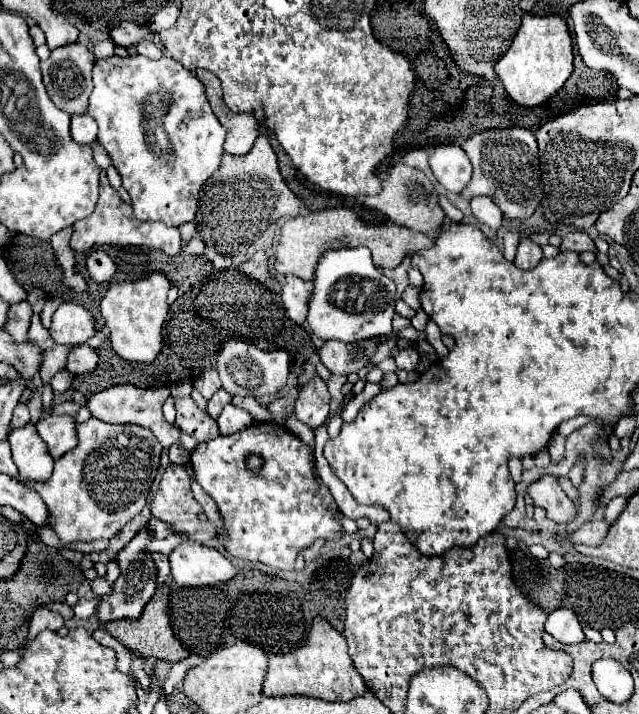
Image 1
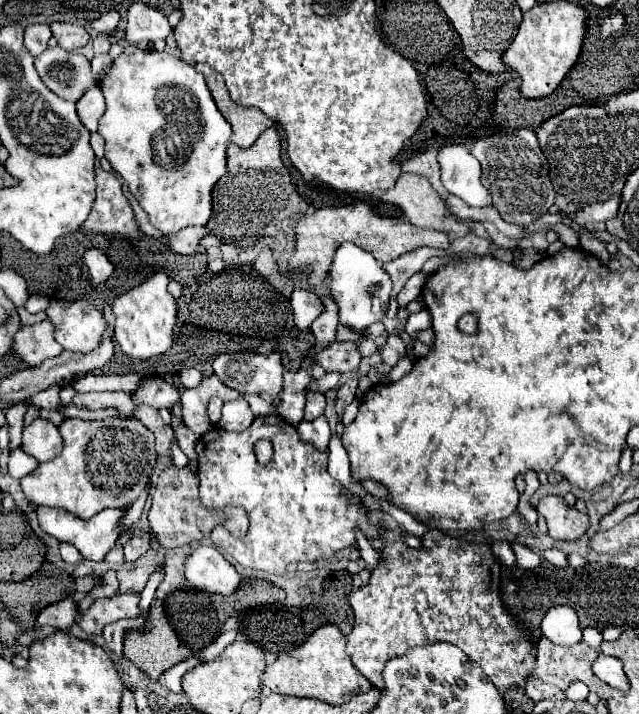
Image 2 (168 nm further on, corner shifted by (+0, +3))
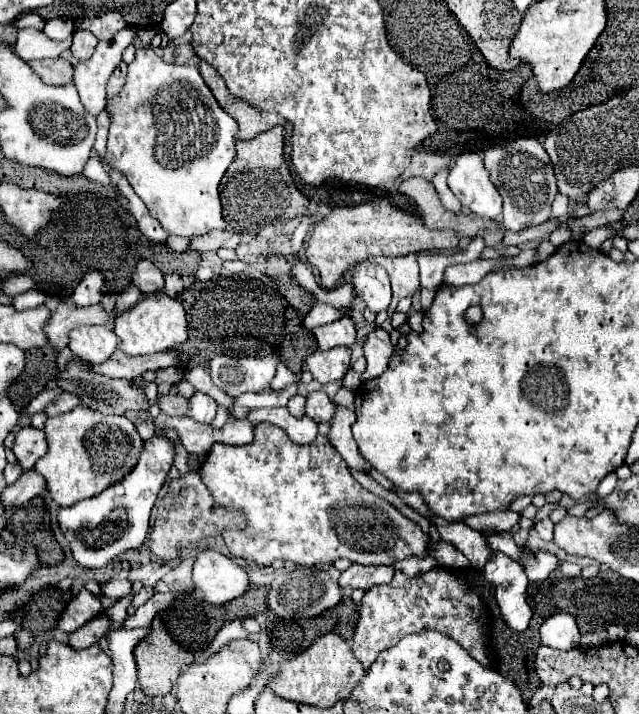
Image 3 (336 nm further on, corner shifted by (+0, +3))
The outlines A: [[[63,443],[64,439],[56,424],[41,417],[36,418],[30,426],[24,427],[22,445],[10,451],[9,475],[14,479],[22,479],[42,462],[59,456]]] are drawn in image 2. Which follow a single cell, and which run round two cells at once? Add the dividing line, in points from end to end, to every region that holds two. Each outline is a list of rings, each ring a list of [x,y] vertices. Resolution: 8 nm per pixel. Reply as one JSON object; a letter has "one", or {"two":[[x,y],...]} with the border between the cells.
{"A":{"two":[[22,445],[21,448],[24,452],[36,457],[41,462]]}}

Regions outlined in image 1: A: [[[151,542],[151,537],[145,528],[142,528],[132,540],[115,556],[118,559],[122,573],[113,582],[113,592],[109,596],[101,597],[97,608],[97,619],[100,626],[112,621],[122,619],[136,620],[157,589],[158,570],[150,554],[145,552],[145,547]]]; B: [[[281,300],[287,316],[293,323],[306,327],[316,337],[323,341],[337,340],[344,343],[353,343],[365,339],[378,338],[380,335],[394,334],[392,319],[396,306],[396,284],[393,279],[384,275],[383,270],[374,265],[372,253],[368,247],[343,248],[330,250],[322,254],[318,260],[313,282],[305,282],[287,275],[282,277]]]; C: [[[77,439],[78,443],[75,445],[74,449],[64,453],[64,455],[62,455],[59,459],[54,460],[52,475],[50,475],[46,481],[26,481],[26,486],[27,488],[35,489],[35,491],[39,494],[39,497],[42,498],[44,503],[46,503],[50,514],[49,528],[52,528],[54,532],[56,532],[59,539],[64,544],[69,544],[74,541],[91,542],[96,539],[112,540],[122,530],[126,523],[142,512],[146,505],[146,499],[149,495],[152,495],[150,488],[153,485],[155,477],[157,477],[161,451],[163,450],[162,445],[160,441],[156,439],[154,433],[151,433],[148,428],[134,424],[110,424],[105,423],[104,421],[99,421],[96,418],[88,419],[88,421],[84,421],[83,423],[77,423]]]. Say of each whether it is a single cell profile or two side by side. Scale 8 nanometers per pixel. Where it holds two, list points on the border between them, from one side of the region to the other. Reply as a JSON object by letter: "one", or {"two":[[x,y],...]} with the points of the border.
{"A":"one","B":{"two":[[313,282],[308,303],[305,324]]},"C":"one"}

